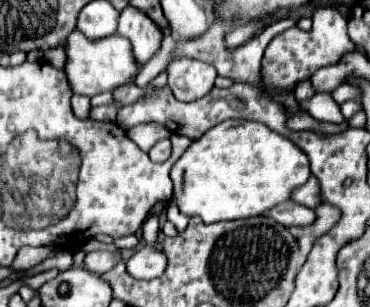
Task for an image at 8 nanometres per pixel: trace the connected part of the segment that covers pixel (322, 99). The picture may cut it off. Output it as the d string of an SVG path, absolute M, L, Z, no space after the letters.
M316 92L310 100L300 104L310 116L314 116L316 120L324 120L324 122L334 122L334 124L342 124L344 116L340 112L340 106L332 100L330 94L326 92Z

